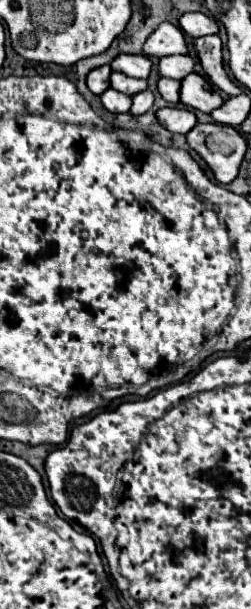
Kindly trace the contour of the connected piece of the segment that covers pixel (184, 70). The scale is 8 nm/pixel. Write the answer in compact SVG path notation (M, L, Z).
M168 55L160 59L158 67L160 67L160 75L180 81L194 71L194 59L188 55Z

